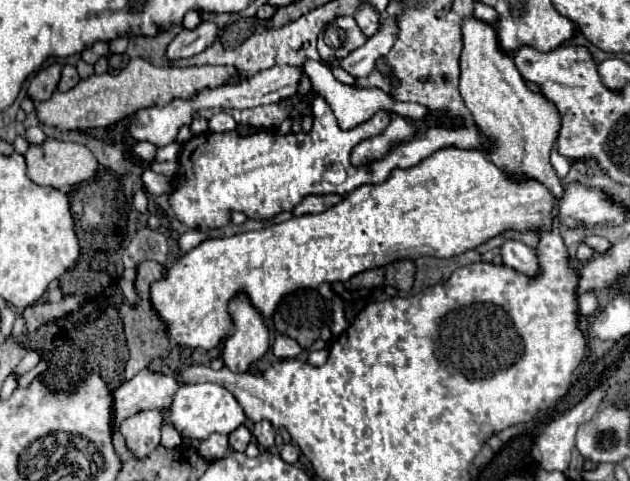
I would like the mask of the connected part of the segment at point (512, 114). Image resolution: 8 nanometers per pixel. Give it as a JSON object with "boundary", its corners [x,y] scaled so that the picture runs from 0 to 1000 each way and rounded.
{"boundary":[[[738,35],[732,44],[732,69],[735,106],[729,189],[754,247],[754,260],[783,297],[776,335],[798,351],[808,372],[856,376],[881,410],[881,418],[887,418],[894,389],[871,339],[871,322],[887,272],[887,239],[881,218],[871,214],[862,198],[837,185],[811,114],[792,102],[783,52],[754,35]]]}

